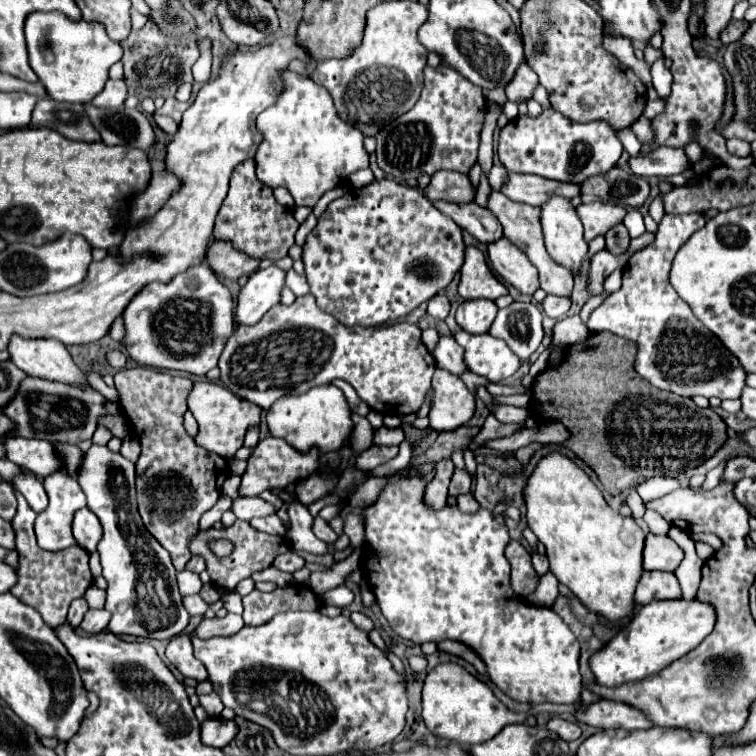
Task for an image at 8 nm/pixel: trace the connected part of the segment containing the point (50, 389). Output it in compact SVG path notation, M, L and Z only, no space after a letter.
M27 378L23 380L13 402L3 412L9 418L13 418L19 426L11 434L75 444L89 440L97 430L101 418L117 416L119 404L101 396L89 382L83 386L69 386L69 384L53 384L49 380L39 380L39 378Z

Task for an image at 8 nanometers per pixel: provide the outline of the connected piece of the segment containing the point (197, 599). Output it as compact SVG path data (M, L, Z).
M199 594L195 596L185 596L185 608L189 612L190 616L205 616L205 612L211 609L214 612L217 612L223 606L223 602L218 600L214 604L207 604Z

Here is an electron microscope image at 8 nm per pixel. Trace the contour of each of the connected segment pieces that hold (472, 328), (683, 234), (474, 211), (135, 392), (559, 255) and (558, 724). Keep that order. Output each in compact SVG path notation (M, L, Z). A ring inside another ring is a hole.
M465 300L457 308L457 324L471 334L483 334L493 324L497 310L493 300Z
M665 214L655 242L637 250L623 268L623 286L619 292L609 294L603 304L591 314L589 330L609 330L621 338L639 344L635 370L661 390L679 396L701 394L705 398L717 396L739 398L745 386L745 370L739 360L711 334L691 312L687 302L669 284L671 262L683 242L705 226L703 214Z
M435 202L435 206L453 218L463 230L467 230L481 244L491 244L503 236L503 228L499 220L477 202L471 204L451 204L451 202Z
M135 366L115 374L115 388L121 394L119 404L129 416L131 432L141 440L135 480L139 514L145 528L171 554L175 570L183 570L191 558L187 544L199 528L199 518L221 496L221 486L227 478L227 460L199 448L183 428L187 396L193 388L191 378L155 372L149 366Z
M555 196L541 206L541 224L549 256L563 268L577 274L587 258L583 224L569 204L569 198Z
M559 716L551 718L551 720L547 722L547 728L549 728L549 730L555 730L555 732L565 740L565 742L577 740L577 738L581 736L581 728L579 728L577 722L569 722L569 720L559 718Z

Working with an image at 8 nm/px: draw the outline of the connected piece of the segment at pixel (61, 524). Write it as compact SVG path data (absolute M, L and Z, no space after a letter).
M53 472L53 476L47 476L43 480L45 484L45 492L49 496L49 504L43 512L37 514L35 520L35 534L37 534L37 542L41 548L45 550L63 550L75 544L75 538L71 534L71 522L73 522L73 514L87 506L87 500L83 496L83 490L79 488L79 482L63 472Z

